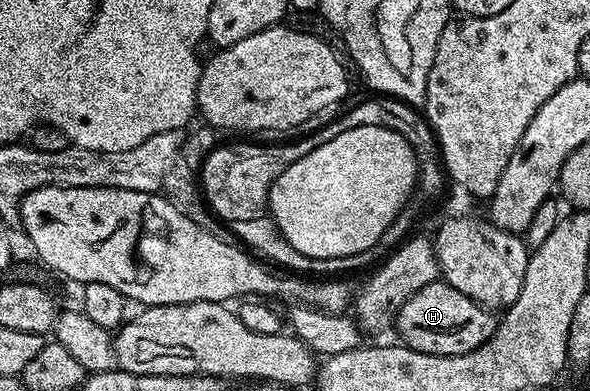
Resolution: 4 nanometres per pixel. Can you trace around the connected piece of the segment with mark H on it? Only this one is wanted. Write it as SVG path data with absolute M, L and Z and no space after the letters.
M438 279L429 286L421 286L421 290L417 290L417 294L413 294L405 302L405 306L401 306L401 310L395 316L394 327L399 328L398 339L413 350L438 356L456 356L457 354L469 354L469 350L480 348L495 332L496 323L497 316L494 311L483 308L477 302L473 302L473 298L461 294L461 290Z

